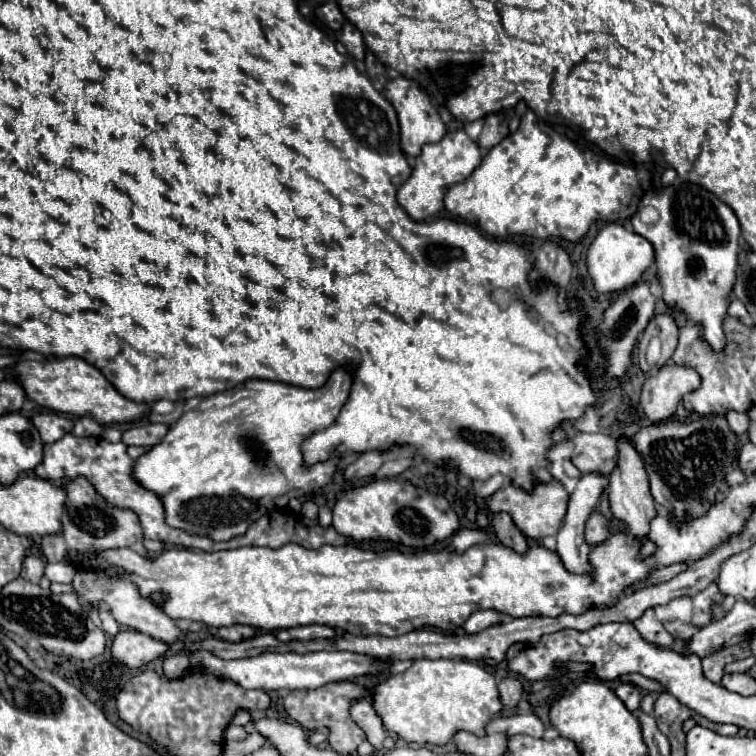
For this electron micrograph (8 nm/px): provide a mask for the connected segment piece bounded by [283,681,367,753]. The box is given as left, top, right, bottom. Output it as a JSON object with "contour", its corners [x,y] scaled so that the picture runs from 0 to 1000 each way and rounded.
{"contour":[[[448,901],[438,906],[427,906],[422,911],[398,911],[398,914],[382,914],[380,922],[374,922],[374,935],[380,946],[393,954],[403,964],[417,964],[417,962],[433,962],[435,970],[435,983],[446,996],[467,996],[472,993],[475,983],[483,978],[483,970],[467,956],[462,946],[462,935],[470,925],[483,922],[485,911],[464,903],[464,901]]]}

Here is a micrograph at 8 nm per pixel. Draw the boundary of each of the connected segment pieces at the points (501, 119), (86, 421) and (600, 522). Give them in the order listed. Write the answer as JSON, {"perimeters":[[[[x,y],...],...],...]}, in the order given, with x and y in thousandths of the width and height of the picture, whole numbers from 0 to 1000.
{"perimeters":[[[[657,147],[657,149],[647,149],[642,155],[642,168],[634,179],[634,194],[639,197],[649,197],[652,192],[657,192],[671,176],[673,176],[673,168],[671,168],[671,152],[673,147]]],[[[104,552],[97,565],[99,578],[123,578],[123,575],[128,578],[128,575],[134,575],[134,570],[136,570],[134,562],[118,552]]],[[[784,676],[782,684],[779,684],[779,689],[776,689],[776,694],[774,694],[774,716],[776,716],[782,724],[787,724],[787,721],[795,721],[798,716],[803,716],[806,708],[808,708],[808,705],[806,705],[806,692],[803,692],[803,687],[800,687],[795,679]]]]}

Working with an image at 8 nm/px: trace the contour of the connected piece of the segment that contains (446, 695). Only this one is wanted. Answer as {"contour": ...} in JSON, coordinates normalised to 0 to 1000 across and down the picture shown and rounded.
{"contour":[[[549,872],[538,888],[515,893],[493,909],[493,938],[501,943],[507,962],[536,980],[591,985],[607,964],[639,972],[642,956],[665,933],[657,903],[652,917],[652,893],[636,880],[612,872]]]}

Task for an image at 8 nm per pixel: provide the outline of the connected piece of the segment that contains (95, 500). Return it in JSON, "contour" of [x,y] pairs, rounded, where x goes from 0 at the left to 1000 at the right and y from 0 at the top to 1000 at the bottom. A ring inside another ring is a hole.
{"contour":[[[102,631],[99,636],[86,642],[89,649],[89,663],[86,663],[86,676],[83,676],[83,705],[78,708],[62,708],[54,713],[60,737],[65,745],[73,742],[86,742],[89,729],[134,729],[144,724],[171,724],[181,729],[184,734],[194,737],[194,729],[189,724],[189,705],[184,687],[176,676],[171,673],[155,673],[147,665],[142,665],[120,642],[115,634]]]}

